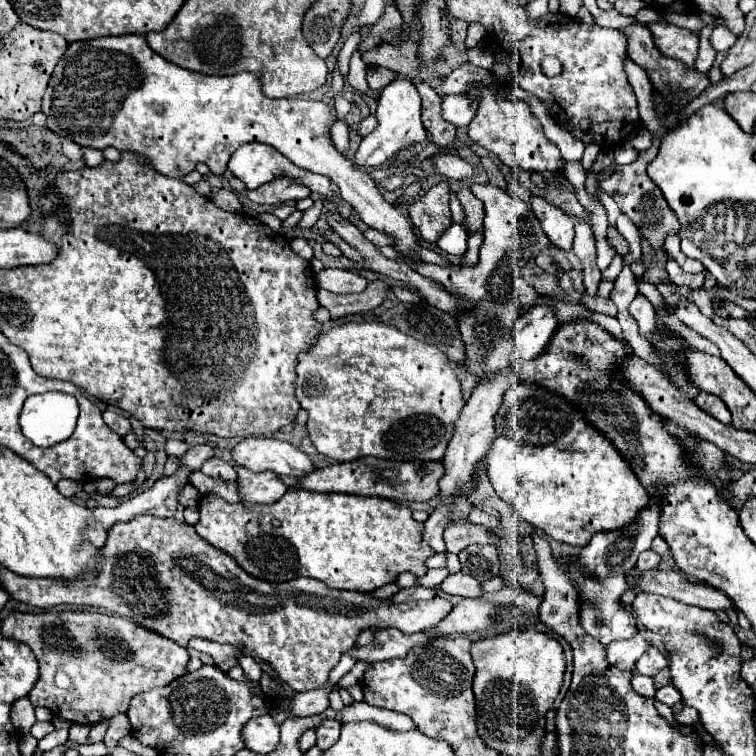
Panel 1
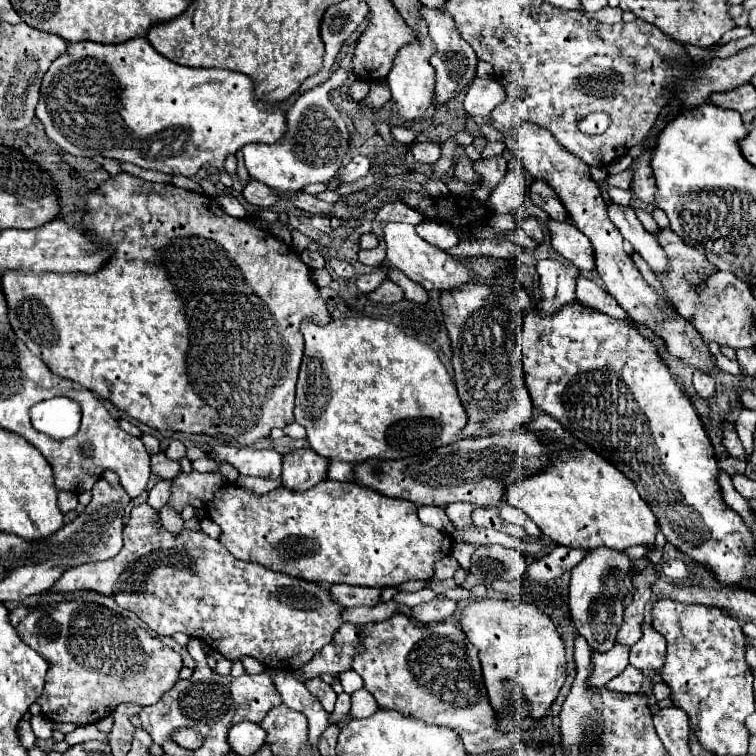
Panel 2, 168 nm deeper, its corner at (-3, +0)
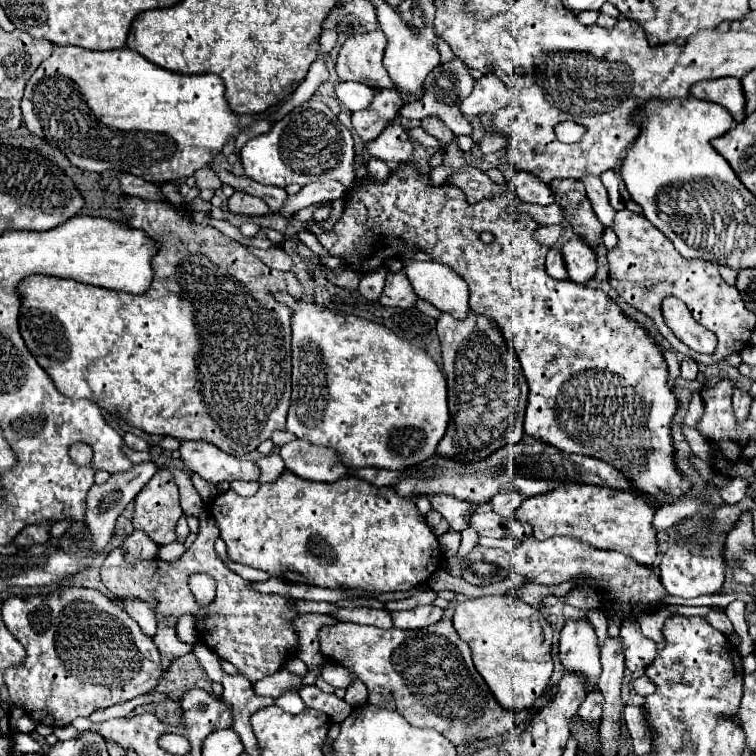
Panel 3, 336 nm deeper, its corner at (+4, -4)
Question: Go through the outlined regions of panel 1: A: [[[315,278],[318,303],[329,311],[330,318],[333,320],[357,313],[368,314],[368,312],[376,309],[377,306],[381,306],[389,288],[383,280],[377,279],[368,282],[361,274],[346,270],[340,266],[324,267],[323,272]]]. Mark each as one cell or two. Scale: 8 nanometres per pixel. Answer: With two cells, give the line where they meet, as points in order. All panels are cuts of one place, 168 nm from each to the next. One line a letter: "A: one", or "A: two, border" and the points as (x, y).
A: two, border (368, 282), (364, 289), (359, 292), (336, 293), (325, 288), (319, 287), (317, 289)

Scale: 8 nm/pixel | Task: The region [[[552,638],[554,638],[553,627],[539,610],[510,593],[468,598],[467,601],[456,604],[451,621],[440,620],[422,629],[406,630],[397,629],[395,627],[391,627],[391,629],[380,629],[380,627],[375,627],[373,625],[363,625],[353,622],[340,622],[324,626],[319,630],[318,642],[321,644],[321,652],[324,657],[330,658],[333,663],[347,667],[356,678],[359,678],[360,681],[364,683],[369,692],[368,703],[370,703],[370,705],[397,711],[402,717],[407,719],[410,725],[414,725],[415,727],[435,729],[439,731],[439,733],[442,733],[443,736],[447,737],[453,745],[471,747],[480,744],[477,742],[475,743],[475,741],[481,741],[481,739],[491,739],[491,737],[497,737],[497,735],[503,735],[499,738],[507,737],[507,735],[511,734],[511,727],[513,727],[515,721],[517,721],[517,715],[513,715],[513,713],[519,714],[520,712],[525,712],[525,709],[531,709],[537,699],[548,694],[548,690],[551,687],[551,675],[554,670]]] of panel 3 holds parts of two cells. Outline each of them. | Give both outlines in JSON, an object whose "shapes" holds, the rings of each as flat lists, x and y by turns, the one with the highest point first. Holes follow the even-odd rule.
{"shapes":[[[510,594,468,598,456,604,452,623,472,652,473,664,504,709,525,712,551,687,553,627,539,610]],[[452,620,413,630,340,622,321,628,318,642,324,657,347,667,364,683,370,705,397,711,415,727,435,729,453,745,471,747,481,739,505,738,517,721,517,715,504,709,492,695]]]}

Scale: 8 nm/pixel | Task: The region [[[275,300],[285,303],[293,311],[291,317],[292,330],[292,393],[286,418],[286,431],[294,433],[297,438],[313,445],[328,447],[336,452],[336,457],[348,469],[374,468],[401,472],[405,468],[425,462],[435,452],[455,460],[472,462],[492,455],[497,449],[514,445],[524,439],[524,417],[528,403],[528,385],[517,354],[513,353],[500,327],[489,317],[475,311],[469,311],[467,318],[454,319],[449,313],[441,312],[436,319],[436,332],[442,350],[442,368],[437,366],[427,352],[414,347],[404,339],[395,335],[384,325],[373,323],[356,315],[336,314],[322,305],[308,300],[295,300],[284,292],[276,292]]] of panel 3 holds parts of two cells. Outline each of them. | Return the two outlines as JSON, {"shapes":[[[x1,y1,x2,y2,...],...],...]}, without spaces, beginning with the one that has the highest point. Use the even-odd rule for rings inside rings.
{"shapes":[[[276,292,275,300,285,303,293,311,291,317,292,330,292,393,286,418,286,431,294,433,297,438,313,445,328,447,336,452,336,457,348,469,374,468,401,472,405,468,425,462,437,450,441,438,445,436,450,420,448,408,448,388,446,376,437,363,423,349,414,347,404,339,395,335,384,325,373,323,356,315,336,314,322,305,308,300,295,300,284,292]],[[469,311,467,318,454,319,441,312,436,319,436,332,442,350,442,373,446,376,450,420,436,452,455,460,472,462,492,455,497,449,524,439,524,417,528,403,528,385,517,354,513,353,500,327,489,317]]]}

